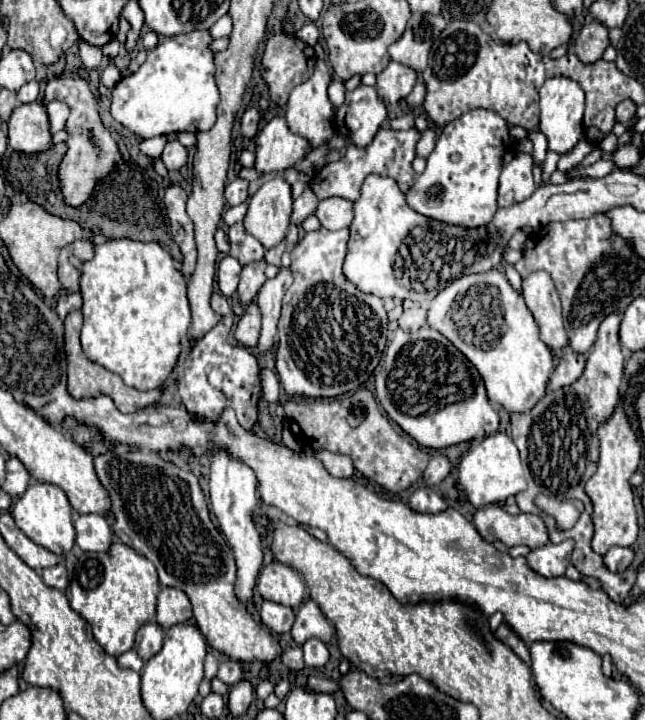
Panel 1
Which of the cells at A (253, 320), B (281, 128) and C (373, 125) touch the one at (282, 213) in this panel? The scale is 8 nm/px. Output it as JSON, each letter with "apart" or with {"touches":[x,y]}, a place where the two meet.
{"A":"apart","B":{"touches":[273,174]},"C":"apart"}

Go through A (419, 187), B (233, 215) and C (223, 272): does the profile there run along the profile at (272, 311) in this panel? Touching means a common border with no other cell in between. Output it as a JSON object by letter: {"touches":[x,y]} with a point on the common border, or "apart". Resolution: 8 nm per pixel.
{"A":"apart","B":"apart","C":"apart"}

